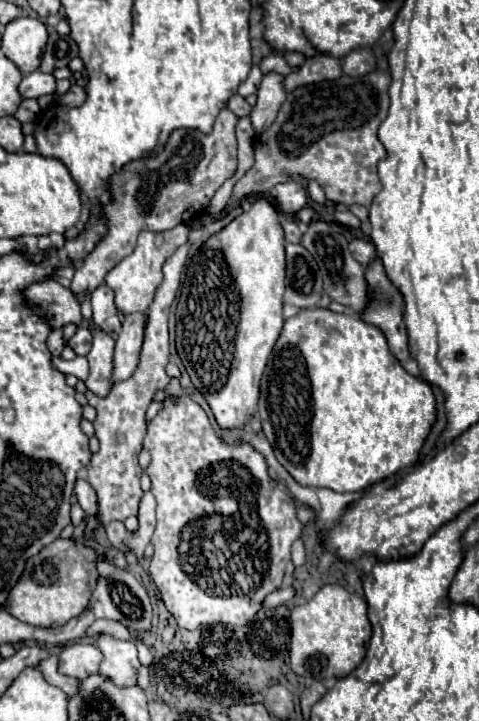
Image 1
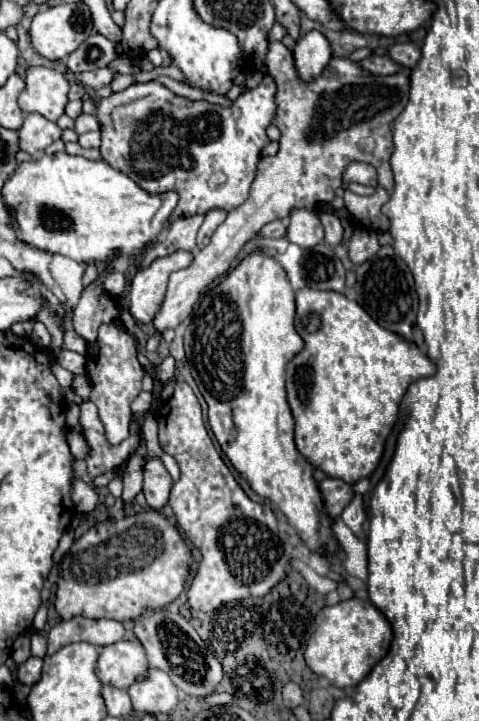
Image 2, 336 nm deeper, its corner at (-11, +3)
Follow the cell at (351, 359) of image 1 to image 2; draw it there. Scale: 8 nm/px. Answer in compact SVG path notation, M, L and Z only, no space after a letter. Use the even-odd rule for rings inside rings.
M303 287L303 289L295 291L295 301L297 301L295 329L301 335L301 339L305 341L305 349L299 355L295 355L293 361L287 365L287 397L289 397L289 405L291 405L291 411L293 411L293 417L295 417L295 445L303 453L303 457L307 461L311 461L317 469L325 471L329 477L337 477L337 479L343 479L343 481L353 485L359 479L369 477L375 471L375 467L379 465L379 459L383 455L385 439L387 439L389 431L393 429L393 423L397 421L399 403L401 403L407 387L413 381L421 379L421 377L435 375L435 365L431 363L431 359L413 341L407 341L407 339L399 337L397 333L391 333L391 331L379 327L357 301L347 299L343 293L337 293L337 291L317 291L317 289L311 289L311 287Z

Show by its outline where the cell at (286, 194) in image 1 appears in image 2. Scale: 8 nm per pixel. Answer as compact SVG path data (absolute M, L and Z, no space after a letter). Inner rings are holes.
M295 209L289 217L287 239L301 249L311 249L323 243L323 225L317 213L311 213L307 209Z

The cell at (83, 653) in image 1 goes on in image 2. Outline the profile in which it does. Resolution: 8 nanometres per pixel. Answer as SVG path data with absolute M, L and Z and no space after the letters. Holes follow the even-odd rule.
M123 639L101 649L95 673L101 683L129 689L139 677L145 677L147 671L149 663L143 645Z

